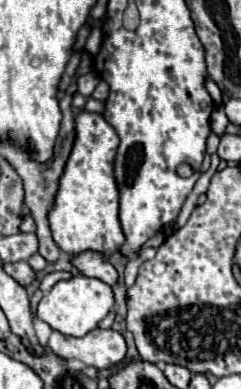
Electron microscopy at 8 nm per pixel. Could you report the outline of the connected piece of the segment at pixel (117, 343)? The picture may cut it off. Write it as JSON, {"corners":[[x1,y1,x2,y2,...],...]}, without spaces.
{"corners":[[92,330,84,338,52,332,48,348,60,358,76,358,86,366,110,368,126,358,126,342,122,334,114,330]]}

